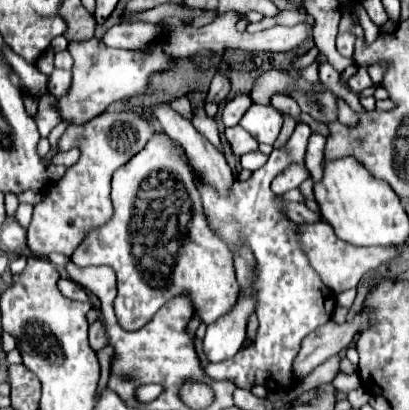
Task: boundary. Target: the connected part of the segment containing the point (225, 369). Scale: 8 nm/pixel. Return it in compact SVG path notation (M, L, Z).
M299 124L295 128L293 136L287 140L287 144L283 148L275 148L269 154L269 160L265 166L255 170L247 182L237 180L233 184L229 196L215 194L215 190L211 190L211 186L203 184L195 178L195 184L201 192L203 208L205 208L211 228L213 230L219 228L217 234L229 248L233 248L233 244L247 242L255 254L257 264L259 264L259 280L257 280L259 330L257 330L257 338L249 348L243 348L233 358L227 358L217 364L207 364L205 370L213 380L231 378L239 388L247 388L247 390L251 390L251 386L257 382L265 384L269 390L291 388L291 384L293 384L291 360L299 352L301 340L311 330L329 322L331 314L335 310L335 294L321 282L319 274L315 270L311 270L307 254L301 250L299 232L297 232L299 226L295 222L291 222L287 218L287 214L283 212L285 200L287 202L304 202L304 198L306 201L314 198L312 178L309 177L299 188L281 196L273 194L269 188L271 180L277 174L281 174L287 166L305 164L309 136L311 136L309 126Z

